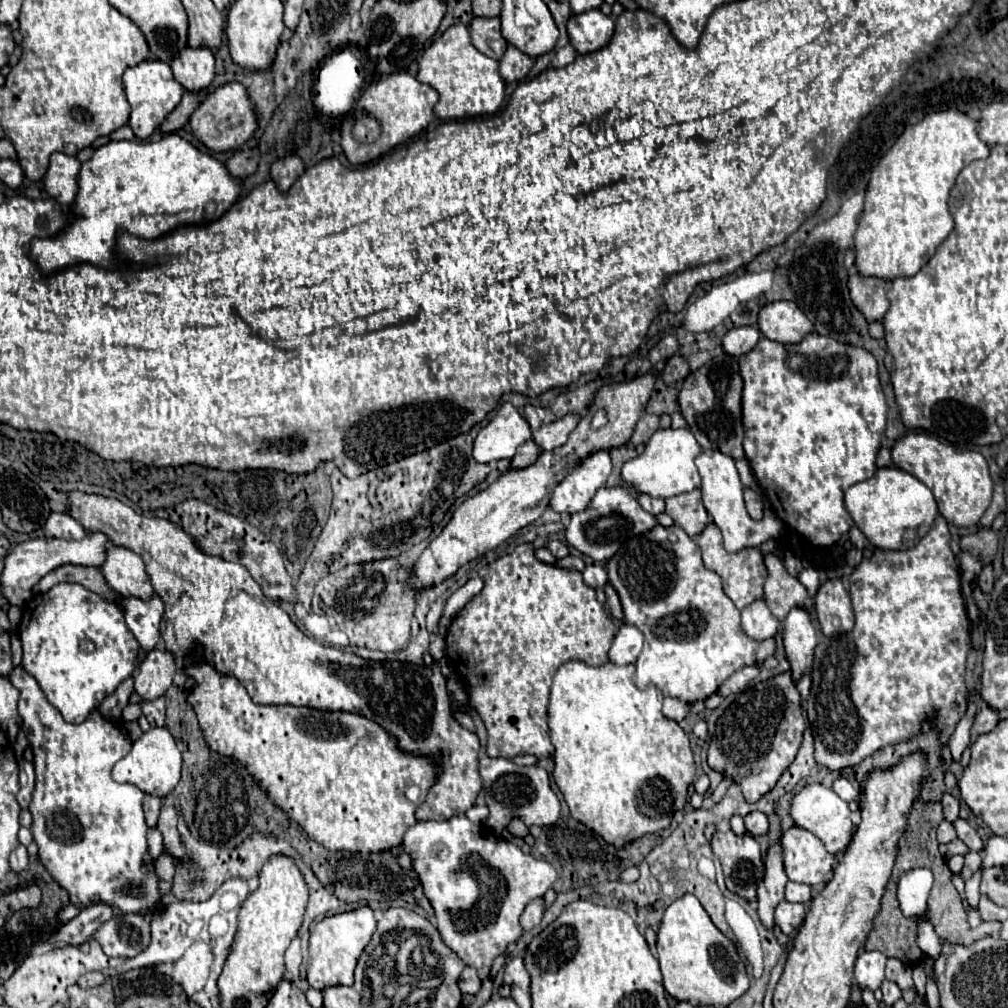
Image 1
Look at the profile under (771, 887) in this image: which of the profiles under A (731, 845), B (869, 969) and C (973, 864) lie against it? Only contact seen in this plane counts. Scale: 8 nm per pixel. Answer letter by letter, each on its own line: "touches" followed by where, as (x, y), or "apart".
A: touches (763, 876)
B: apart
C: apart

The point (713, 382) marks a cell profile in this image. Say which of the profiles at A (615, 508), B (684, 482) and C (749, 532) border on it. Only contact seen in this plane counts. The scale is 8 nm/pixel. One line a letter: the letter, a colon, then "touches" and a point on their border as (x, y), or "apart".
A: apart
B: touches (694, 437)
C: touches (720, 451)

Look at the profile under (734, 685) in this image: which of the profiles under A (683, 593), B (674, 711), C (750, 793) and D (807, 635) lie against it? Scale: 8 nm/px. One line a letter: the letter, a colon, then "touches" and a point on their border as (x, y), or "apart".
A: touches (733, 673)
B: apart
C: touches (747, 687)
D: apart

